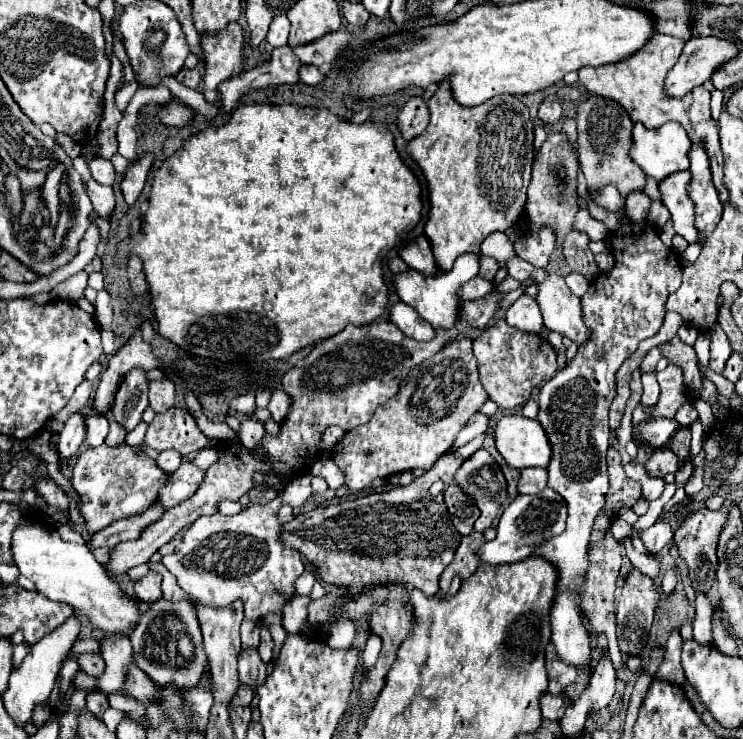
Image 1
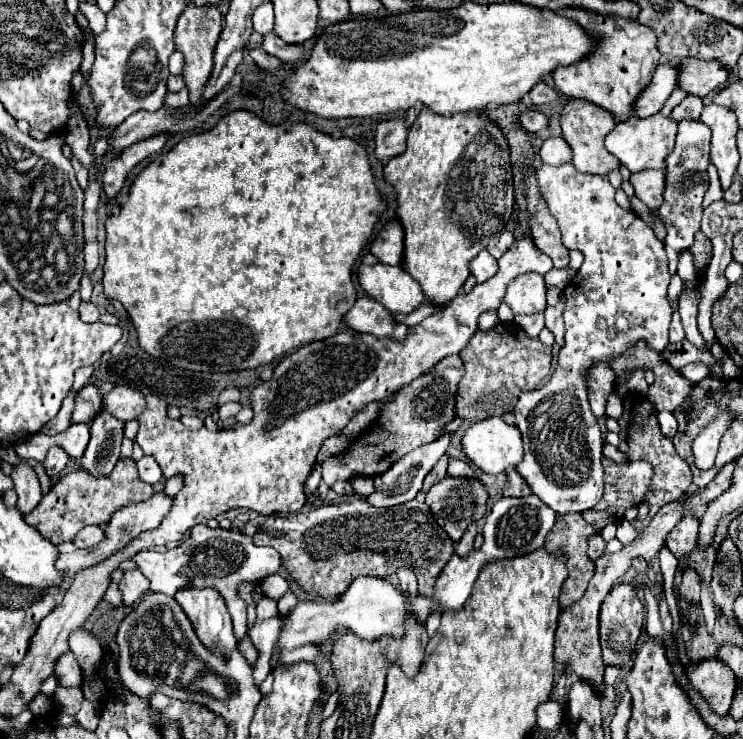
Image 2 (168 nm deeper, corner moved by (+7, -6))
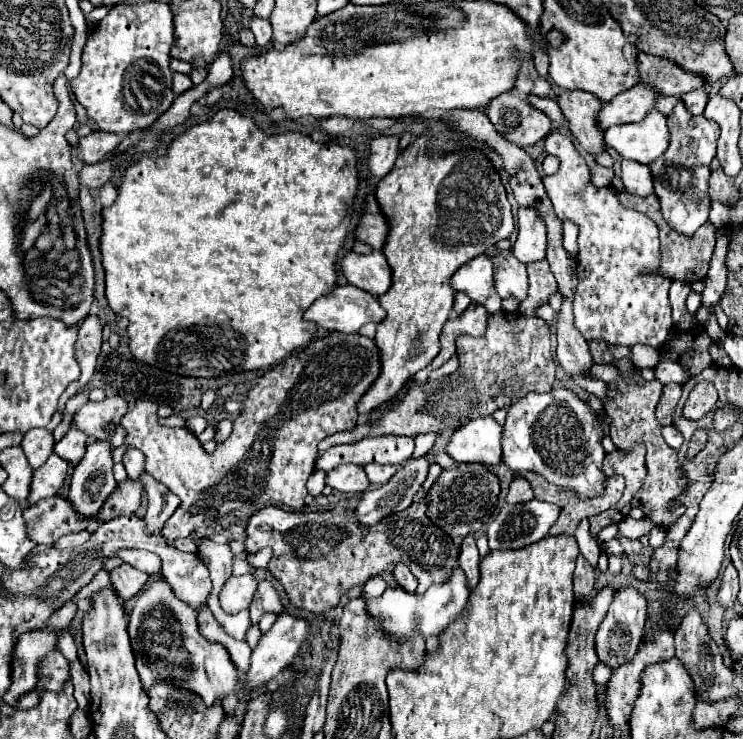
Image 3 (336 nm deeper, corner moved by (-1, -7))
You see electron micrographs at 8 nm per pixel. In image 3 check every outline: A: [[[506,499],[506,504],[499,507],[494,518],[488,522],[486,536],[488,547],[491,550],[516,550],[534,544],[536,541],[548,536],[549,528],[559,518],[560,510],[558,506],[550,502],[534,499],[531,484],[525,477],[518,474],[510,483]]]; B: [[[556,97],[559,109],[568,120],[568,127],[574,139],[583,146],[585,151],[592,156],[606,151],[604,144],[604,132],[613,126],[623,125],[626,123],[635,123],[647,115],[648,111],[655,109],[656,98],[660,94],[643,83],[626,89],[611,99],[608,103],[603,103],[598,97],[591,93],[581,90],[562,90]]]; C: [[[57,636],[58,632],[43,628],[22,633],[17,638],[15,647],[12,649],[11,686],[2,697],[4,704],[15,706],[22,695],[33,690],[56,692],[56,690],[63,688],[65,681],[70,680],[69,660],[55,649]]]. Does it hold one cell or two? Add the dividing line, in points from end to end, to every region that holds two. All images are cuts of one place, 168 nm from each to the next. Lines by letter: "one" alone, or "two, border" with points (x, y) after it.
A: two, border (533, 499), (519, 502), (506, 504)
B: two, border (603, 103), (595, 114), (595, 124), (603, 132)
C: two, border (56, 650), (47, 652), (38, 661), (37, 680), (34, 684), (34, 689)

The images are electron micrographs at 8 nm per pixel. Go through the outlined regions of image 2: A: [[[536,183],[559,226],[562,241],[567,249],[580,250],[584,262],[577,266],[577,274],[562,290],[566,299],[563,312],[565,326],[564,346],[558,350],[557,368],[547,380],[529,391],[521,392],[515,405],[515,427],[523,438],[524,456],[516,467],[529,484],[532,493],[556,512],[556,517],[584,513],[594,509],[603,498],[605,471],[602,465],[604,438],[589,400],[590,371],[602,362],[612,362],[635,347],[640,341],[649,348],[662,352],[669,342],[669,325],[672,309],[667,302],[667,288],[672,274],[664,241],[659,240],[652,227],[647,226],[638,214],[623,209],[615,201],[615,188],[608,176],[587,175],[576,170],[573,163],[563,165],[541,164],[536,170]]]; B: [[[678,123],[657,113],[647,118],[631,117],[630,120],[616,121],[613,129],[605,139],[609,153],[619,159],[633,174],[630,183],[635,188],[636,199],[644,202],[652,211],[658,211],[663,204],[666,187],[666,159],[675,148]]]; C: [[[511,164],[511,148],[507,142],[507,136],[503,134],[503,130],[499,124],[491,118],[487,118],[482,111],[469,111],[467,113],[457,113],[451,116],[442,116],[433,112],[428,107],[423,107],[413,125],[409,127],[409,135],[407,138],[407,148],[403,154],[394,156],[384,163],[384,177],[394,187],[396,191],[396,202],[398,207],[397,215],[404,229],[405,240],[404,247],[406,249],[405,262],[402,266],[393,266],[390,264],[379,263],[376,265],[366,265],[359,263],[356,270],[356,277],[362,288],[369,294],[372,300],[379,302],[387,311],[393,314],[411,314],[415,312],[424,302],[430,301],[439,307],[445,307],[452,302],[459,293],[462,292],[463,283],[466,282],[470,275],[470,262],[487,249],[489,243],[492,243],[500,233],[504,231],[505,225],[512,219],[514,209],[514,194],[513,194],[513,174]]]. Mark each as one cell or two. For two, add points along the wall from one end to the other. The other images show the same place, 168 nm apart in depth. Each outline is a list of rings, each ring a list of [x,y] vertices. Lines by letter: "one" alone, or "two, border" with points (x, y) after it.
A: one
B: two, border (665, 171), (650, 168), (633, 173)
C: two, border (402, 266), (418, 282), (428, 300)

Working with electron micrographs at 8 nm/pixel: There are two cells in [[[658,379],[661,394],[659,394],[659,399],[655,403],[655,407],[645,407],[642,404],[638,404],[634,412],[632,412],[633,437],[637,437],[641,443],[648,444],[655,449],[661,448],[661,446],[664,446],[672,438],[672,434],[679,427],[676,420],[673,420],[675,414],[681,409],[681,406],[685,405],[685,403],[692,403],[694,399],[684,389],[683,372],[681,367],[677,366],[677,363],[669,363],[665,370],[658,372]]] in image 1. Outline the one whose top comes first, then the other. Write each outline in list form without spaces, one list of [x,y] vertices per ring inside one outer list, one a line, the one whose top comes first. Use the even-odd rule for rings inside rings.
[[[669,363],[665,370],[658,372],[658,379],[661,394],[659,394],[655,407],[638,404],[632,412],[633,425],[659,417],[673,419],[681,406],[685,403],[692,403],[694,397],[685,391],[683,372],[677,363]]]
[[[654,418],[651,421],[642,421],[639,425],[632,426],[632,435],[643,444],[653,448],[664,446],[672,434],[678,430],[679,424],[671,418]]]

